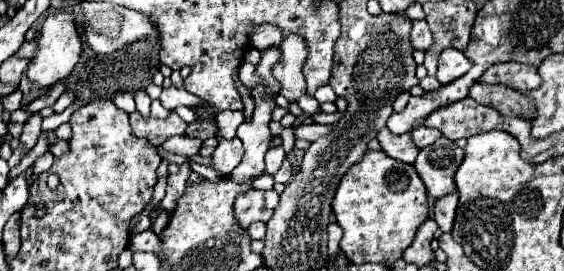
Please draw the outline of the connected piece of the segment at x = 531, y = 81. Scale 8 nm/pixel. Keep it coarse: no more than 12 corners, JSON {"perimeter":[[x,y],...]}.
{"perimeter":[[498,64],[478,82],[530,92],[542,84],[534,66]]}

